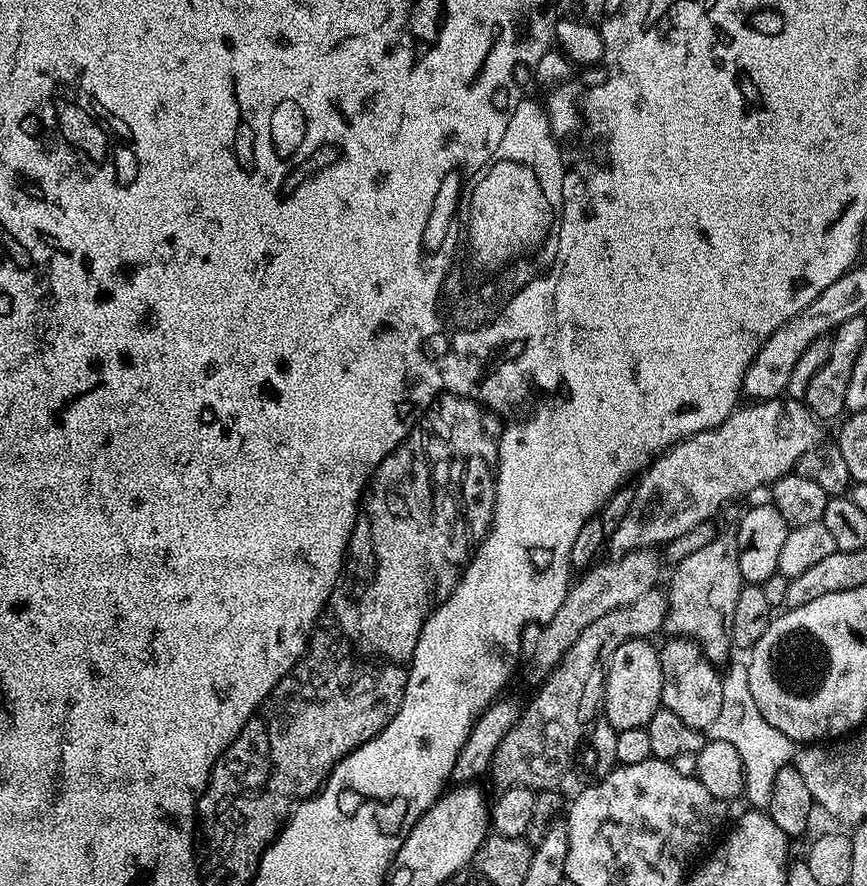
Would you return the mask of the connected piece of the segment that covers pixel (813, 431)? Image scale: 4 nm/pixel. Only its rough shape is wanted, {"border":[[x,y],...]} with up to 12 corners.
{"border":[[799,400],[737,407],[645,467],[611,529],[665,546],[821,443]]}

